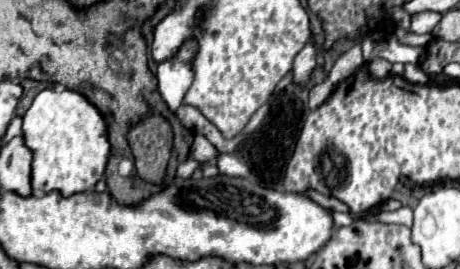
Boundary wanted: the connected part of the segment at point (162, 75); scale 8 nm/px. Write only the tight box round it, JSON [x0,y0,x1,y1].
[155,40,197,112]

